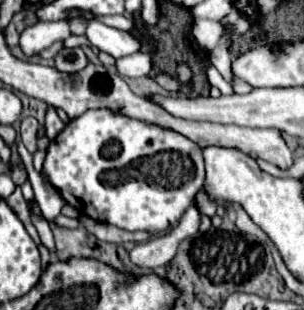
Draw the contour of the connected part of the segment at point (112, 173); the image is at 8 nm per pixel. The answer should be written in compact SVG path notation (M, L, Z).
M89 109L81 117L69 121L57 139L49 143L43 177L59 191L65 203L75 207L81 215L125 231L149 231L155 235L175 227L187 207L193 205L205 181L205 167L199 145L187 137L125 115L115 115L109 109Z

